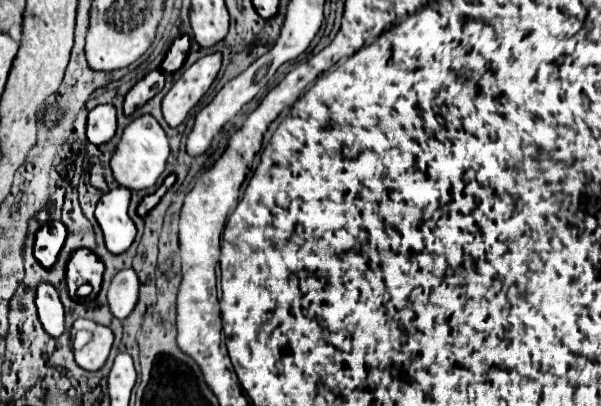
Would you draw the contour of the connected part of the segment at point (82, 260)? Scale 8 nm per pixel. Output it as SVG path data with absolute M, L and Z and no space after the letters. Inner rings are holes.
M76 249L70 255L68 263L66 263L66 283L68 283L68 291L70 291L72 299L79 302L89 301L89 297L76 297L76 289L82 283L90 283L94 287L94 291L92 291L93 301L101 289L102 273L104 273L104 265L94 255L94 251L90 251L90 249Z

